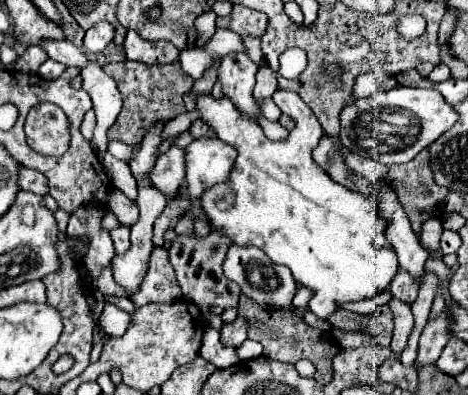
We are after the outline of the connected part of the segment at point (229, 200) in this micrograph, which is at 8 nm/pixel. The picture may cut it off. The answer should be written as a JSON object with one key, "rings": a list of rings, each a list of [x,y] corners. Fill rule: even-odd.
{"rings":[[[277,89],[273,101],[282,113],[290,115],[295,121],[295,128],[290,132],[287,142],[271,142],[257,122],[245,120],[237,114],[237,108],[229,104],[227,98],[215,100],[211,94],[197,98],[197,108],[203,120],[207,120],[216,136],[224,142],[235,146],[238,151],[233,170],[227,182],[215,184],[201,194],[201,208],[211,224],[211,230],[229,238],[237,246],[257,246],[263,250],[271,262],[283,264],[291,270],[297,284],[307,286],[315,292],[309,302],[309,310],[323,322],[337,310],[337,304],[357,302],[383,292],[393,274],[397,272],[397,256],[393,246],[385,238],[383,220],[377,216],[377,210],[369,200],[357,192],[345,190],[345,186],[333,182],[329,174],[313,162],[313,148],[317,148],[323,138],[323,128],[315,114],[294,92]]]}

